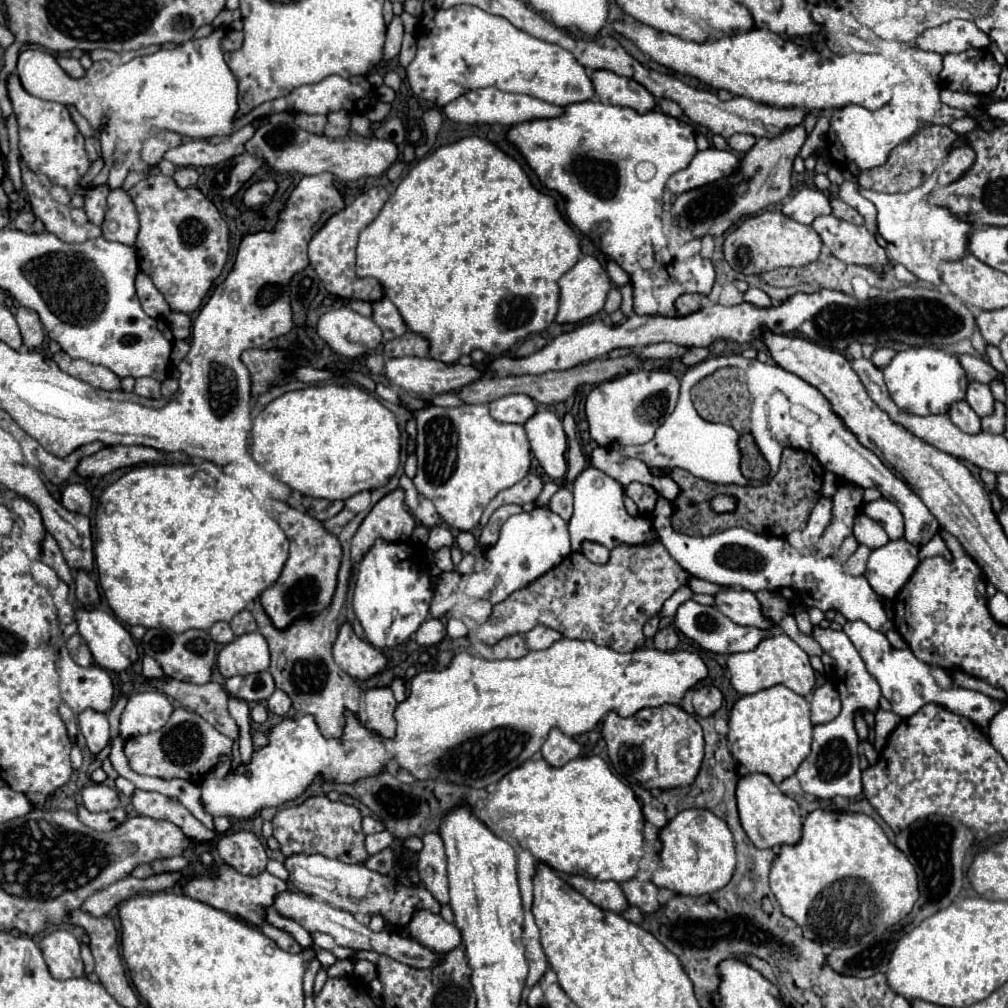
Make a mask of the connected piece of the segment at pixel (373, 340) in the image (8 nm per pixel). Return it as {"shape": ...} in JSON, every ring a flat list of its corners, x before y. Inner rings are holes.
{"shape":[[349,307,331,309,321,315,317,333,327,345,345,357,361,357,379,347,381,329,371,317,363,317]]}

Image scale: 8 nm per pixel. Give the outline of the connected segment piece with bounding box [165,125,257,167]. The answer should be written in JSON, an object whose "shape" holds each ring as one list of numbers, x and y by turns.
{"shape":[[245,125,239,131,235,131,227,141,223,143,209,143,205,139,195,139,181,143,175,149,169,149,165,153,165,159,175,163,177,167,213,167,219,161,225,161,229,157,235,157,245,151,245,143,255,135,257,127]]}

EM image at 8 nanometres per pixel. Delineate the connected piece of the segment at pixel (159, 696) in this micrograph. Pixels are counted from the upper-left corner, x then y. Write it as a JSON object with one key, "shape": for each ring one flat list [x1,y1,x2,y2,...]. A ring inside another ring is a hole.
{"shape":[[143,691,129,697,121,715,119,735,123,739,159,731,173,713,171,701,159,691]]}

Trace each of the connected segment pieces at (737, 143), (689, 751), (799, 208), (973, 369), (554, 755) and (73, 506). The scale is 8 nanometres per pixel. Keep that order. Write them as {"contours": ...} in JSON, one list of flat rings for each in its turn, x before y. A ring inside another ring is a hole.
{"contours":[[[739,133,739,135,733,135,727,143,731,145,733,151,739,151,739,153,747,153,753,145,755,145,755,137,753,135,747,135,747,133]],[[679,705,641,709,627,719,609,713,601,733,615,771,623,779,637,781,645,789,685,787,691,785,699,773,703,761,703,731,701,725]],[[805,187,795,197,783,203,783,215,803,225,811,225,819,215,831,215,831,203,823,191]],[[957,355,957,359,959,359,961,367,965,369,967,379,971,379,971,381,989,383,995,377,999,377,999,373,987,361,983,361,981,357,975,357,975,355]],[[553,729,545,741,545,745,541,747,543,759,551,765,551,767,563,767,565,763,569,763,571,759,577,759,581,753,581,747,577,745,575,739,563,735,561,731]],[[79,483,67,485,61,495,63,507,67,507,69,511,75,511,75,513,83,513,83,515,87,515,91,511,91,501,93,499,91,499,89,491]]]}

